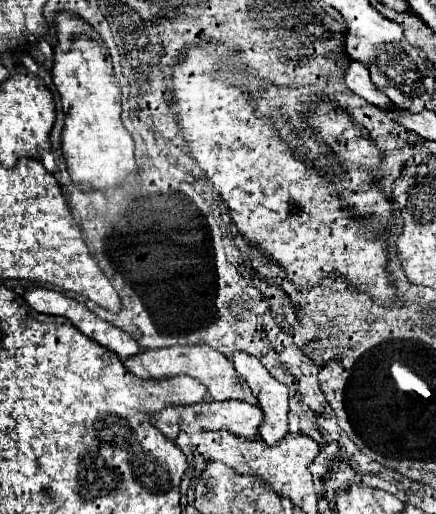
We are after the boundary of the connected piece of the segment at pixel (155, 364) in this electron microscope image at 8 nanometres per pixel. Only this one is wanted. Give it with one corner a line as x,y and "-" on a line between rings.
173,345
173,347
165,347
165,349
141,349
135,357
129,357
127,361
123,361
123,365
137,377
145,377
145,379
161,379
161,377
175,377
175,375
191,375
197,377
207,391
211,393
211,397
215,401
225,401
225,399
241,399
241,401
249,401
251,405
257,405
257,397
251,393
247,381
243,381
233,363
219,351
211,349
209,345

